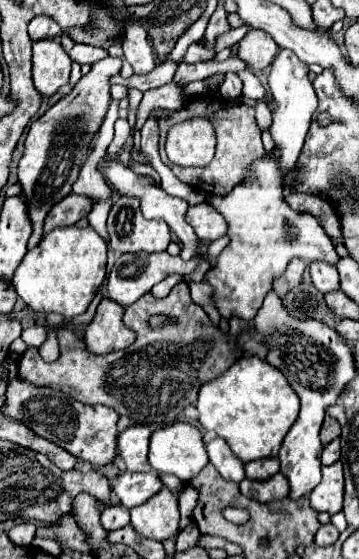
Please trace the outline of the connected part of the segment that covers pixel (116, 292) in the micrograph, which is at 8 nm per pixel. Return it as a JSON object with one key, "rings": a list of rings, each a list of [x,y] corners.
{"rings":[[[221,237],[217,241],[213,241],[209,247],[207,247],[207,253],[205,255],[195,255],[191,261],[181,261],[179,257],[171,257],[167,251],[163,253],[123,253],[121,257],[115,259],[115,265],[111,269],[111,275],[109,275],[109,297],[113,301],[117,301],[119,305],[127,307],[131,303],[135,303],[141,295],[149,293],[153,285],[157,285],[159,281],[163,281],[167,275],[173,275],[173,273],[179,273],[179,275],[189,275],[195,271],[195,267],[207,259],[207,261],[215,261],[215,257],[223,251],[223,247],[227,245],[227,237]]]}

